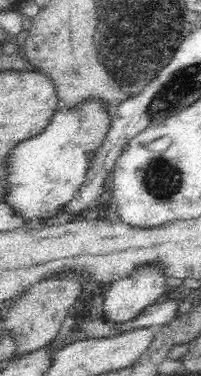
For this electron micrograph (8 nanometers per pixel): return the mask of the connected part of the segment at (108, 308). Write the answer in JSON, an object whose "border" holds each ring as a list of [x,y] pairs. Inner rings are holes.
{"border":[[[144,266],[138,268],[132,275],[126,279],[116,280],[108,285],[108,289],[104,293],[102,299],[102,317],[98,321],[103,321],[115,329],[121,331],[126,323],[132,323],[134,319],[138,319],[144,311],[153,303],[161,301],[165,296],[163,295],[168,288],[165,285],[165,277],[162,276],[162,270],[154,266]]]}

